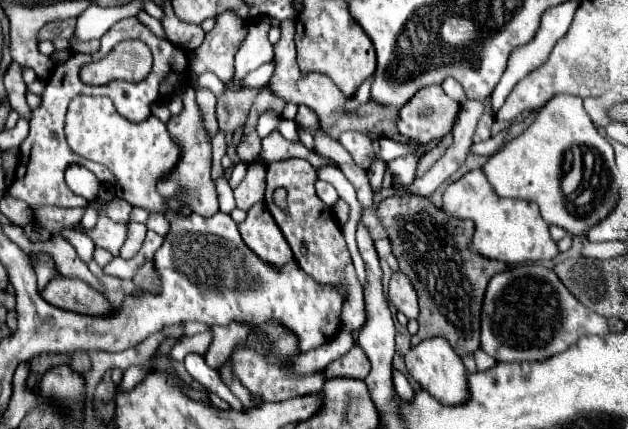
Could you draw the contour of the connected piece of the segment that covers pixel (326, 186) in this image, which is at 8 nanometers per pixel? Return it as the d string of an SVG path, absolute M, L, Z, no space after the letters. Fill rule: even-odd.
M320 179L316 181L316 193L324 201L324 205L328 205L328 207L334 207L336 201L338 201L336 189L330 183L326 183L326 181L320 181Z

